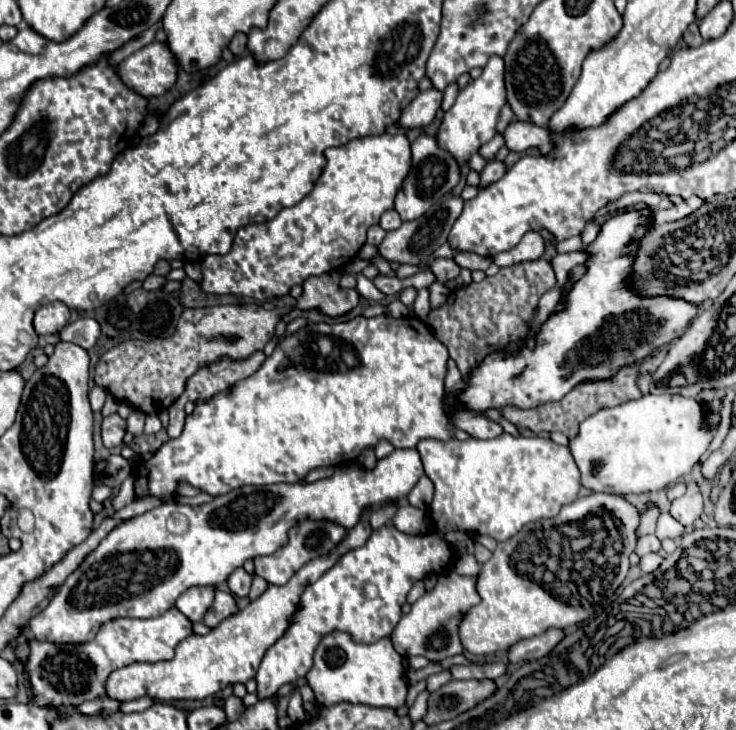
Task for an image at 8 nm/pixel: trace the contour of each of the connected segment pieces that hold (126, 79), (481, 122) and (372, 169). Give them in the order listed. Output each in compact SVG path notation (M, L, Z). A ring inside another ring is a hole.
M150 43L126 57L116 73L120 81L144 97L158 97L166 93L178 75L178 65L166 43Z
M492 57L482 75L468 83L456 97L454 105L444 113L442 123L436 133L436 143L444 151L448 151L460 165L468 163L468 159L496 135L498 113L506 103L506 89L504 89L504 61L502 57Z
M376 135L354 139L340 147L330 147L324 151L326 167L316 181L316 187L294 207L282 209L274 219L266 223L252 223L240 227L234 237L232 249L226 255L206 255L202 259L202 279L200 289L216 295L246 295L258 301L268 301L272 297L288 295L294 285L302 285L312 275L322 275L340 265L348 265L356 251L366 241L368 227L376 225L384 211L394 207L394 197L402 187L404 177L410 171L410 141L406 135Z

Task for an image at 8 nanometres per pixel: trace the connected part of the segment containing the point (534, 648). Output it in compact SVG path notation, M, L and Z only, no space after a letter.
M548 629L544 635L532 637L532 639L522 639L520 643L510 647L510 661L512 663L526 663L532 659L540 659L544 655L548 655L556 643L560 643L560 639L564 637L562 629Z

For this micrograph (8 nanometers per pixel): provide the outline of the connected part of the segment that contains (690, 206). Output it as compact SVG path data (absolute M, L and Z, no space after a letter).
M692 196L684 200L678 205L674 205L670 209L656 209L656 223L654 225L662 225L662 223L673 222L689 216L703 205L704 201L697 196Z

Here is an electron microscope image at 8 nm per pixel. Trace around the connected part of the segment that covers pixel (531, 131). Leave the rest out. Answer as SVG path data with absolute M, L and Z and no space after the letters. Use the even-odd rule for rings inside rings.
M514 119L510 121L510 125L502 135L506 139L506 147L512 151L524 151L536 147L540 153L548 153L552 149L548 129L536 127L534 123L520 123L518 119Z

